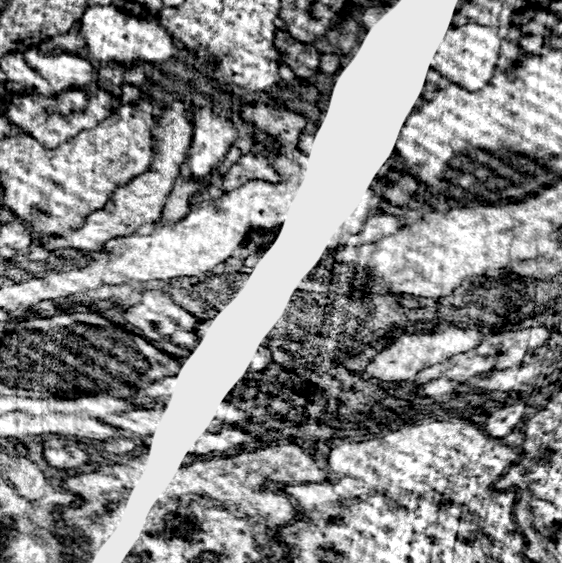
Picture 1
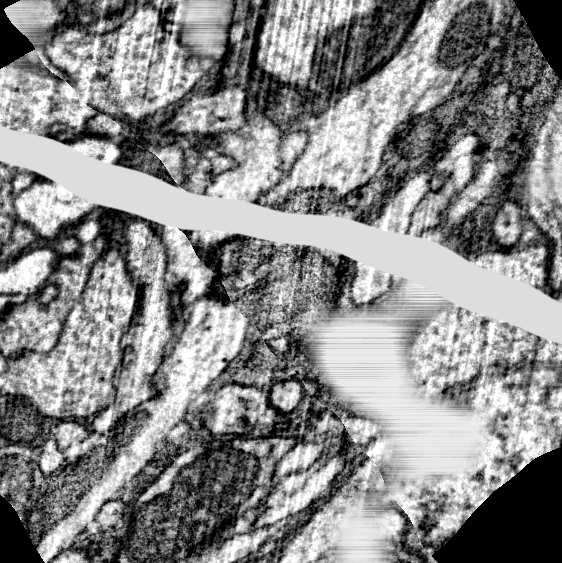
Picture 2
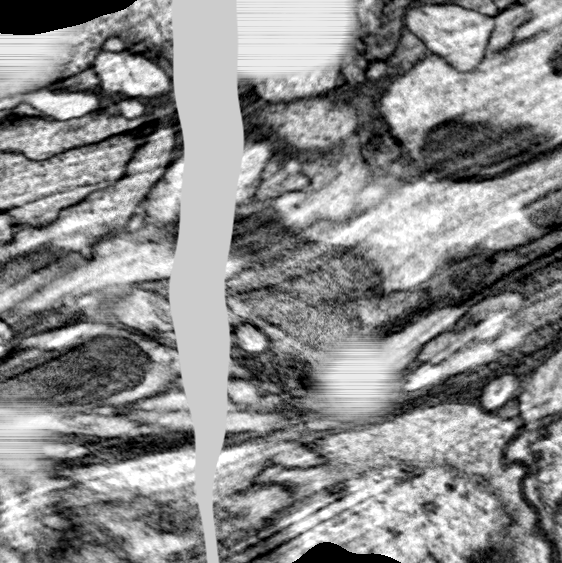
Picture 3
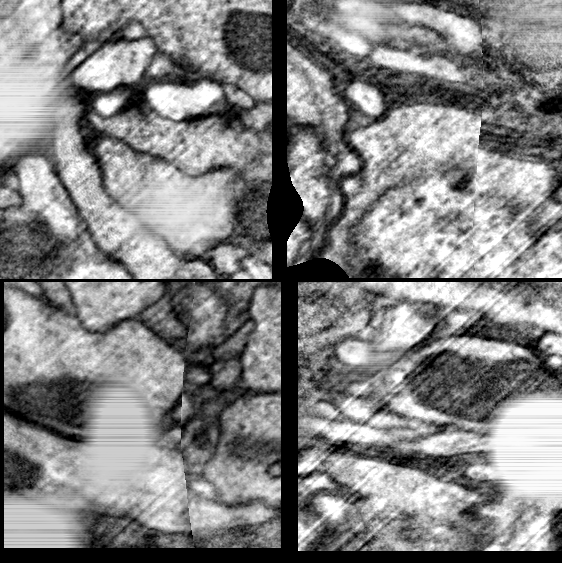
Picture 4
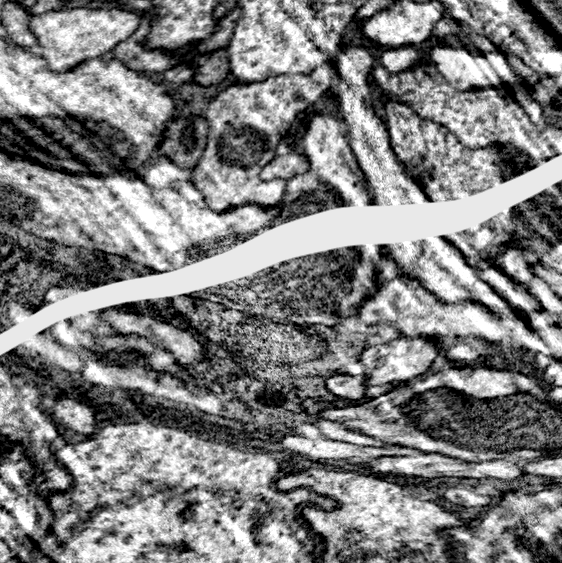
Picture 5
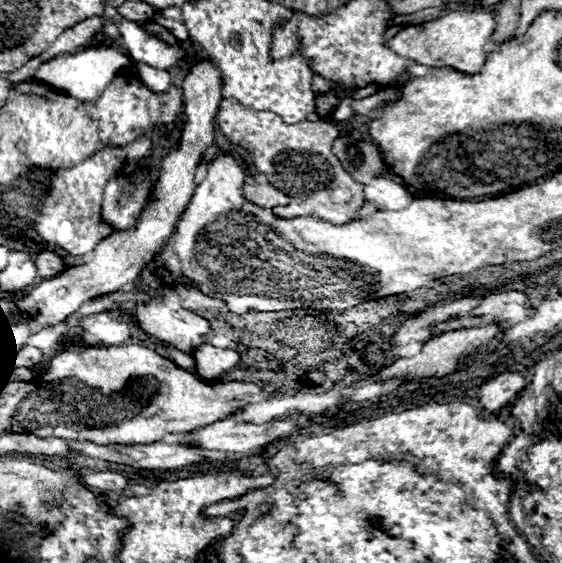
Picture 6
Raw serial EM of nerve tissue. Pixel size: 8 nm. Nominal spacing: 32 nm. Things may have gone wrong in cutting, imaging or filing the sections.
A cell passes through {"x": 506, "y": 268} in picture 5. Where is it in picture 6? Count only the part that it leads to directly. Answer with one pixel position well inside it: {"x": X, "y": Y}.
{"x": 51, "y": 264}

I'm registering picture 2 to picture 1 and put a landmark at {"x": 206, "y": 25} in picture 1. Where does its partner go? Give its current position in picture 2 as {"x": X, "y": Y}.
{"x": 105, "y": 79}

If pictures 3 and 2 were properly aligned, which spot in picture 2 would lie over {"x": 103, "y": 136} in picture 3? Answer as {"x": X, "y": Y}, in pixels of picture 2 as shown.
{"x": 83, "y": 277}

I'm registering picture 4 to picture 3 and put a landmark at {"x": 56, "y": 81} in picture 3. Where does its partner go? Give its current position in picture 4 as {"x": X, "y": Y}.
{"x": 192, "y": 70}

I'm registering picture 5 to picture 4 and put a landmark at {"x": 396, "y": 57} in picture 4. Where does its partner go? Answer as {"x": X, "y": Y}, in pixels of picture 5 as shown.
{"x": 109, "y": 373}

